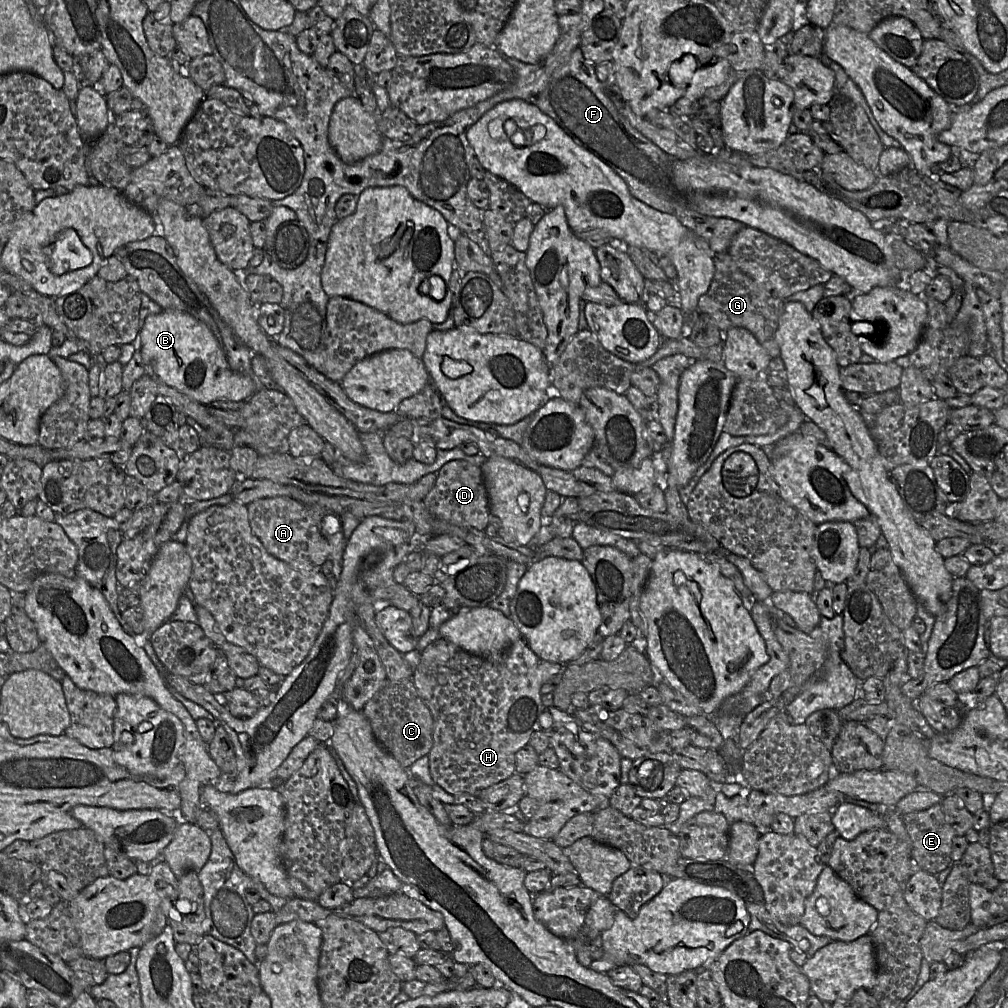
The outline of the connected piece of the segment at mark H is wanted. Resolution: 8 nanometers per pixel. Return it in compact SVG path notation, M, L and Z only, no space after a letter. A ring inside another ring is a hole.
M443 638L429 644L421 653L412 682L433 717L433 746L428 757L435 783L452 795L467 793L479 797L486 788L516 773L516 752L529 742L534 731L541 730L539 717L545 708L541 686L564 668L563 664L538 657L523 638L496 658L471 654Z

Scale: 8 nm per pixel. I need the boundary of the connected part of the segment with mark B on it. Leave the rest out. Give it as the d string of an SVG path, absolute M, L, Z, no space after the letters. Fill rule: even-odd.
M163 310L149 315L139 335L146 371L196 402L207 405L216 400L246 401L256 392L251 377L231 369L223 346L209 327L189 313Z

